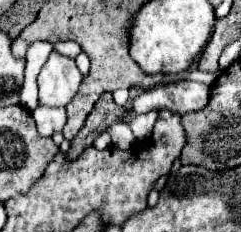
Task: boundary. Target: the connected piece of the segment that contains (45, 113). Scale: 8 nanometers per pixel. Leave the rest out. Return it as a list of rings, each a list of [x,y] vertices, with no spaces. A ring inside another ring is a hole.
[[[39,105],[33,111],[33,119],[37,123],[37,129],[43,137],[51,137],[53,133],[61,131],[65,125],[65,107],[45,107]]]

